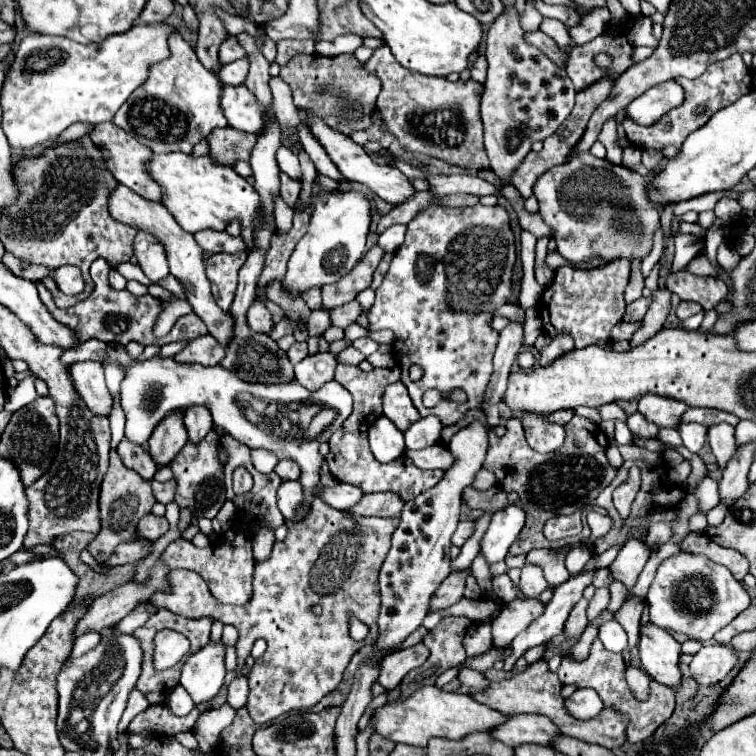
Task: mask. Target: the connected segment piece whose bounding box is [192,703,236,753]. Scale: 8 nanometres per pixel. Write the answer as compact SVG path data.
M224 703L218 709L204 711L202 717L198 717L194 731L192 731L196 741L198 741L198 747L204 753L212 753L218 745L218 737L220 737L222 729L226 729L234 717L236 717L236 711L228 703Z

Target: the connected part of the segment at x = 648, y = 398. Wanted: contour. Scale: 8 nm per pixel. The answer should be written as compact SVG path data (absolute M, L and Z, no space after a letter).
M644 395L638 403L638 411L658 429L676 427L678 419L682 417L682 411L686 409L688 405L678 403L674 399L662 399L660 395Z

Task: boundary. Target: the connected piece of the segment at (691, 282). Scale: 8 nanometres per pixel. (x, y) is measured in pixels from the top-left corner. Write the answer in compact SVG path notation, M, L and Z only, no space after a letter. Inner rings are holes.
M682 271L678 275L668 275L666 285L674 291L682 301L700 303L704 309L714 309L718 301L726 295L728 287L714 277L694 275L690 271Z

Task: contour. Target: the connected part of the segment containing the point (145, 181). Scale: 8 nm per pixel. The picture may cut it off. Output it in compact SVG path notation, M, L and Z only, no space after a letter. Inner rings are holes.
M100 123L94 125L94 129L88 133L88 137L92 139L92 143L102 151L104 155L104 163L106 169L114 175L114 179L126 187L130 187L132 191L136 191L138 195L142 195L144 199L154 199L160 201L160 191L158 185L146 175L146 159L150 159L152 151L148 147L144 147L142 143L138 143L130 133L126 133L124 129L120 129L118 125L110 123Z

